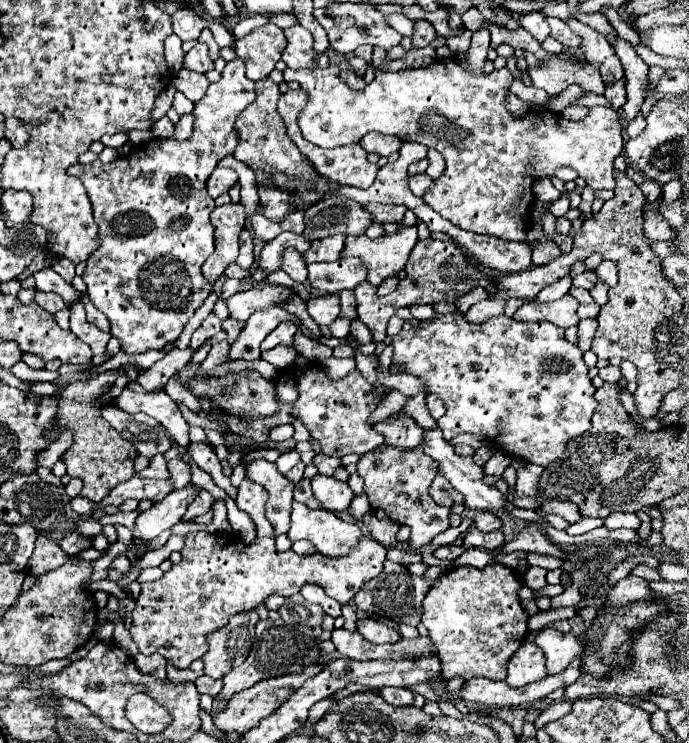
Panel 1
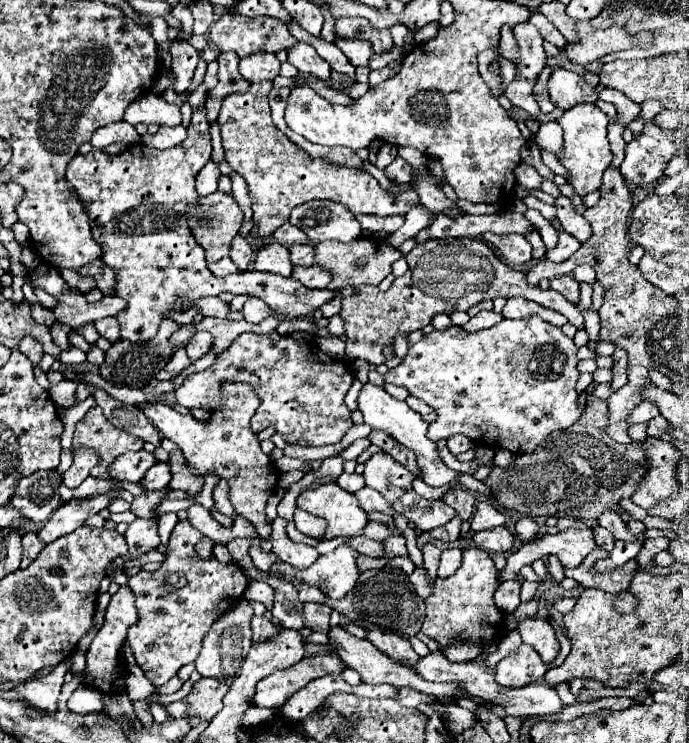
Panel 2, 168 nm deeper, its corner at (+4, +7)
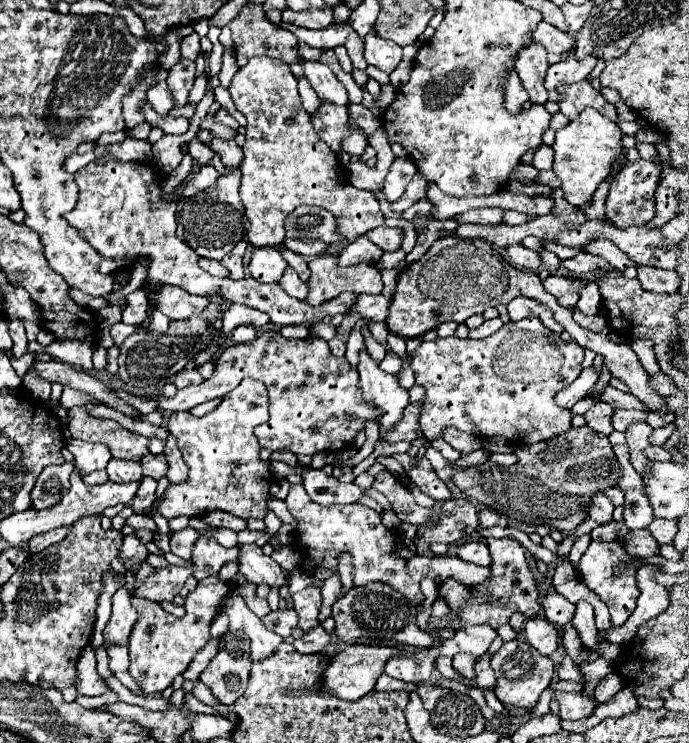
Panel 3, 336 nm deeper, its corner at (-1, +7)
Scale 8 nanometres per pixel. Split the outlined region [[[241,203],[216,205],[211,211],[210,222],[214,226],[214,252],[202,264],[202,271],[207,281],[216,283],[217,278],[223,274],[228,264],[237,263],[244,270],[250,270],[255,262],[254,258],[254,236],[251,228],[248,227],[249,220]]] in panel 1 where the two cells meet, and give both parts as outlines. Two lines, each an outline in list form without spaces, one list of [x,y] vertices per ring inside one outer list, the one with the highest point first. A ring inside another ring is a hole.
[[[241,203],[216,205],[211,211],[210,222],[214,226],[214,252],[202,264],[207,281],[216,283],[228,264],[234,263],[240,251],[241,232],[248,227],[249,220]]]
[[[247,227],[241,232],[240,235],[240,251],[234,263],[237,263],[244,270],[250,270],[255,262],[254,258],[254,236],[252,235],[251,228]]]

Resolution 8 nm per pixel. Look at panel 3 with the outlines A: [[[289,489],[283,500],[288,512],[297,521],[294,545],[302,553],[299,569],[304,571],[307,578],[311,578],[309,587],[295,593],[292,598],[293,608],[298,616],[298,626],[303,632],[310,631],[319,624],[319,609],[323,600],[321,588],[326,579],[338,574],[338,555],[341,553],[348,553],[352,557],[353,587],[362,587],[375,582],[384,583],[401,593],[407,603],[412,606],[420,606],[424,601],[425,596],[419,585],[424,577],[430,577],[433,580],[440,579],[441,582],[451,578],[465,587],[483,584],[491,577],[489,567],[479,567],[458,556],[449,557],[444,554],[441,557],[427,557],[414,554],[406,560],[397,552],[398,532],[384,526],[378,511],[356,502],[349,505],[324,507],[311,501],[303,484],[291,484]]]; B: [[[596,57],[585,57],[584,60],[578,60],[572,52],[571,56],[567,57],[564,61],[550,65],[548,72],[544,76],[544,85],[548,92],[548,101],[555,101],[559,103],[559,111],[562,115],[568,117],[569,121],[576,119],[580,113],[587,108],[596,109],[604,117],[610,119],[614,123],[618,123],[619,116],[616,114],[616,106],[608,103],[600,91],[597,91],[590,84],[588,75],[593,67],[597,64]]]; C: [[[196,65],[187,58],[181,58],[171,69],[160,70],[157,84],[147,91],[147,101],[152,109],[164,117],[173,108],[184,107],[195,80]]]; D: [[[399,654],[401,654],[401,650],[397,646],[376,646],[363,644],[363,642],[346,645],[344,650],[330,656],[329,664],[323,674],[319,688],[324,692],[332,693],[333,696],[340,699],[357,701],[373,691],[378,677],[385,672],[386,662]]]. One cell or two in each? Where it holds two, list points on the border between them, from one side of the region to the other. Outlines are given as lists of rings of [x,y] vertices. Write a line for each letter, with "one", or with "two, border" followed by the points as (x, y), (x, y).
A: two, border (407, 560), (407, 574), (419, 583)
B: two, border (586, 79), (583, 78), (578, 82), (563, 85), (558, 90), (561, 96), (559, 102)
C: two, border (168, 71), (166, 88), (173, 100), (173, 107)
D: one

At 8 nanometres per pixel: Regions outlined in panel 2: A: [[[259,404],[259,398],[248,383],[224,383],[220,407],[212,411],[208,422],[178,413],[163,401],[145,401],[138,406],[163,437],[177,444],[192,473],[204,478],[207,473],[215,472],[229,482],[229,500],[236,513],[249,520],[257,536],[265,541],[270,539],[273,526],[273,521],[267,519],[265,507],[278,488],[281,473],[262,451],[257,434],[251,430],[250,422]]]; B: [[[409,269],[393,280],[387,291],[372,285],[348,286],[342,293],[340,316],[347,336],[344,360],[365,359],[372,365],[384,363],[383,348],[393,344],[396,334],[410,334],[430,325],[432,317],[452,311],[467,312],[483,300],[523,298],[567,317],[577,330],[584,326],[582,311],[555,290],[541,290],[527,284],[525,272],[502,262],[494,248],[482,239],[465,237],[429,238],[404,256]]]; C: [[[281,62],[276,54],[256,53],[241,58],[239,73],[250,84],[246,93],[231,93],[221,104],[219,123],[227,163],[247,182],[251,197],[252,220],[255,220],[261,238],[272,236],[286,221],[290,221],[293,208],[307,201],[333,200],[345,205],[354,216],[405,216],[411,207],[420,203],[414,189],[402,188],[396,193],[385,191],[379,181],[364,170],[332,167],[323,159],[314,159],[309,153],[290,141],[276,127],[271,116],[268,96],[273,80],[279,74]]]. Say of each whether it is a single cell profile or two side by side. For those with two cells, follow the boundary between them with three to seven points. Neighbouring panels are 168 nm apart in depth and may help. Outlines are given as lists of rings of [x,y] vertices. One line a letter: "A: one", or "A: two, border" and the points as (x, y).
A: one
B: one
C: one

